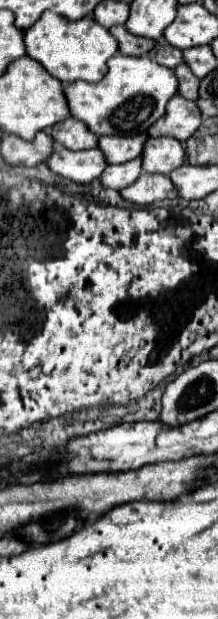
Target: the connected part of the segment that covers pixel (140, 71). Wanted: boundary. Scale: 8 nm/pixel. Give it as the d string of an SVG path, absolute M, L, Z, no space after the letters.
M117 54L107 62L109 72L97 84L91 82L71 82L65 86L65 96L73 118L87 124L97 136L135 136L147 132L147 128L165 114L167 102L177 94L177 76L173 70L159 66L155 60L133 58Z

